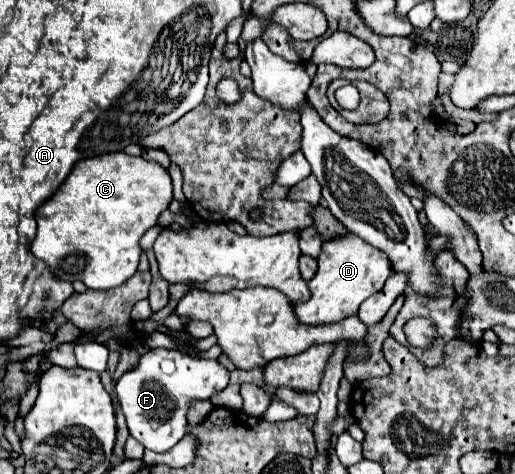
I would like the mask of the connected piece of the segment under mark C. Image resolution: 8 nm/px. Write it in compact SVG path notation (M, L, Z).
M109 152L95 158L87 158L75 164L61 188L37 210L37 236L31 242L31 252L45 260L59 280L81 280L87 288L109 290L127 282L139 266L143 254L139 240L157 224L161 212L169 208L173 200L173 182L169 172L143 156L129 156L125 152Z

